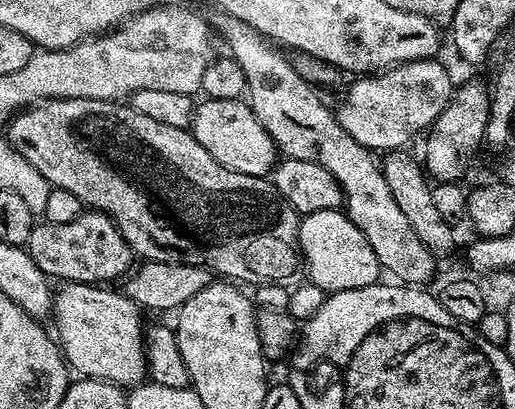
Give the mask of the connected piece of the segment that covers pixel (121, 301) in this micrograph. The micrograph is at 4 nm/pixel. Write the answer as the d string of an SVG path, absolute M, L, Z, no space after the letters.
M69 281L67 283L61 284L55 290L54 300L52 302L52 311L51 316L56 317L56 329L54 328L55 336L58 338L58 344L60 346L60 352L64 354L64 360L68 362L69 366L73 370L76 369L81 378L93 377L99 381L109 381L115 385L121 387L135 387L145 380L147 371L148 371L148 359L146 356L146 321L143 321L140 316L142 316L142 310L140 306L133 303L129 297L124 296L123 292L116 291L114 293L113 288L110 287L101 287L99 285L83 285L82 283L74 283Z

